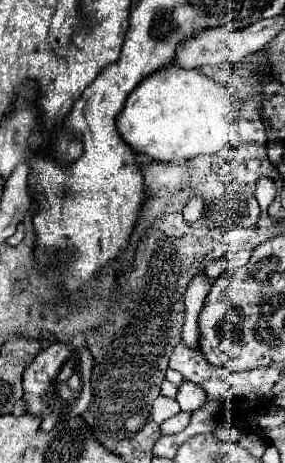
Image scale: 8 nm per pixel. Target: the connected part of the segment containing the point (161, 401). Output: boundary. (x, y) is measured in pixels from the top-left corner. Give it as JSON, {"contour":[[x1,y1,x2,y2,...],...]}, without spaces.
{"contour":[[166,396,156,398,156,402,154,402,154,420,158,424,162,424,164,420,168,420,170,416,174,416,178,412,180,412,180,406,174,398,166,398]]}

